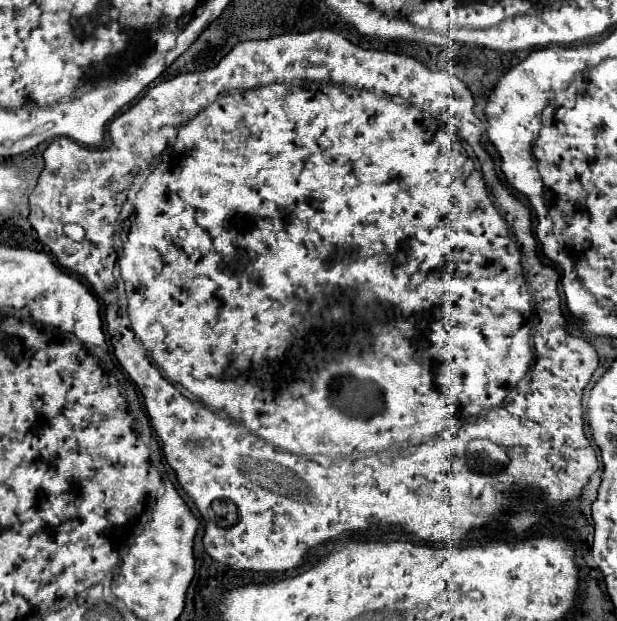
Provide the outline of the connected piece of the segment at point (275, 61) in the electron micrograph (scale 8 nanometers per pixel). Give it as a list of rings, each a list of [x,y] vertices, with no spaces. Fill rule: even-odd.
[[[315,29],[315,31],[307,31],[307,33],[285,33],[285,35],[269,37],[269,39],[263,39],[263,41],[241,41],[241,43],[237,43],[215,67],[205,69],[205,71],[199,71],[199,73],[183,73],[183,75],[177,75],[177,77],[173,77],[173,79],[167,79],[167,81],[161,81],[161,83],[153,85],[153,87],[147,91],[145,97],[141,97],[129,111],[125,111],[123,115],[119,115],[119,117],[111,123],[111,145],[105,147],[105,149],[87,149],[87,147],[81,147],[81,145],[77,145],[75,141],[71,141],[71,139],[67,139],[67,137],[57,137],[57,139],[47,147],[47,151],[43,153],[43,157],[45,157],[45,169],[43,169],[41,175],[39,175],[37,187],[35,187],[33,193],[29,195],[29,205],[31,205],[31,217],[29,217],[29,221],[31,221],[31,225],[37,229],[41,243],[45,243],[45,245],[55,253],[57,261],[59,261],[63,267],[67,267],[69,271],[79,273],[81,277],[85,277],[85,279],[89,281],[89,285],[93,287],[95,295],[101,297],[101,299],[107,303],[107,311],[105,311],[105,313],[107,313],[109,331],[117,331],[117,329],[119,329],[119,321],[121,321],[121,309],[117,307],[119,293],[115,293],[115,297],[113,297],[113,291],[115,291],[115,285],[117,285],[117,283],[115,283],[115,277],[113,277],[113,267],[115,267],[115,261],[117,261],[117,245],[115,245],[115,239],[113,239],[115,229],[117,229],[117,217],[119,217],[119,213],[121,213],[121,205],[125,203],[125,195],[127,195],[127,191],[129,191],[129,187],[131,187],[129,181],[145,167],[145,161],[151,161],[155,155],[159,155],[159,153],[169,145],[169,141],[173,141],[173,137],[177,135],[177,139],[175,139],[175,143],[173,143],[175,155],[163,159],[163,161],[153,169],[153,173],[147,177],[145,185],[141,187],[141,191],[139,191],[137,197],[135,197],[135,211],[133,211],[133,215],[123,223],[123,235],[121,235],[121,239],[123,239],[123,253],[121,253],[121,257],[119,257],[119,265],[121,265],[121,277],[123,277],[123,281],[125,281],[127,313],[129,313],[129,319],[131,319],[131,329],[133,329],[135,333],[127,327],[127,345],[113,345],[113,347],[115,347],[115,357],[119,359],[121,367],[129,373],[129,377],[137,383],[139,391],[141,391],[143,397],[145,397],[145,407],[147,407],[147,413],[149,413],[149,417],[151,417],[151,425],[153,425],[155,433],[157,433],[159,439],[163,441],[163,453],[165,453],[167,463],[169,463],[171,469],[175,471],[177,481],[179,481],[179,485],[183,487],[183,491],[193,499],[195,507],[197,507],[199,513],[201,513],[201,519],[203,519],[203,525],[205,525],[203,547],[205,547],[205,551],[207,551],[215,561],[219,561],[219,563],[223,563],[223,565],[227,565],[227,567],[231,567],[231,569],[251,569],[251,571],[277,571],[277,573],[283,573],[283,571],[295,569],[295,567],[303,561],[303,555],[305,555],[311,547],[317,547],[317,545],[321,545],[321,543],[325,543],[325,541],[337,539],[337,537],[339,537],[341,533],[345,533],[345,531],[363,531],[363,529],[369,529],[373,523],[377,523],[377,525],[381,523],[381,527],[385,527],[385,525],[389,525],[389,523],[399,525],[399,527],[403,527],[403,529],[407,529],[407,531],[415,533],[417,537],[421,537],[421,539],[425,539],[425,541],[431,541],[431,543],[453,542],[461,539],[461,537],[465,537],[467,531],[471,531],[471,529],[475,529],[475,527],[483,527],[483,525],[487,525],[491,519],[501,517],[503,511],[513,511],[511,517],[505,519],[505,525],[507,525],[509,529],[521,533],[521,531],[527,531],[527,529],[537,521],[539,511],[537,511],[533,505],[529,505],[529,503],[525,503],[525,505],[513,505],[511,499],[517,495],[519,487],[535,485],[535,487],[539,487],[539,489],[543,491],[543,499],[545,499],[549,505],[559,505],[559,503],[563,503],[563,501],[569,501],[569,499],[577,497],[577,495],[581,493],[583,485],[589,481],[591,473],[599,467],[595,447],[593,447],[591,441],[587,439],[587,435],[585,435],[585,423],[583,423],[583,389],[585,389],[585,385],[589,383],[591,375],[593,375],[595,369],[597,369],[597,363],[599,363],[597,351],[595,351],[595,347],[589,345],[585,339],[571,335],[571,329],[569,329],[567,317],[563,315],[561,299],[559,299],[559,293],[557,293],[559,273],[557,273],[557,269],[555,269],[553,265],[545,265],[545,263],[537,257],[537,253],[535,253],[537,241],[535,241],[535,237],[531,235],[531,213],[529,213],[529,209],[527,209],[523,203],[519,203],[519,201],[513,197],[513,193],[497,179],[497,173],[493,171],[493,161],[491,161],[491,157],[487,155],[487,151],[485,151],[485,149],[481,147],[481,143],[479,143],[479,139],[481,139],[482,135],[486,132],[486,128],[486,121],[479,119],[479,117],[473,113],[473,97],[471,97],[467,85],[461,83],[457,77],[453,77],[453,75],[449,75],[449,73],[445,73],[445,71],[431,71],[431,69],[427,69],[421,61],[417,61],[417,59],[413,59],[413,57],[407,57],[407,55],[401,55],[401,53],[361,49],[361,47],[349,43],[341,33],[335,33],[335,31],[331,31],[331,29]],[[235,89],[245,91],[245,93],[225,95],[223,99],[219,99],[219,101],[215,101],[213,105],[209,105],[209,101],[215,99],[217,95],[227,93],[227,91],[235,91]],[[463,143],[468,143],[475,149],[475,155],[477,155],[477,161],[479,161],[479,165],[481,165],[481,171],[485,173],[485,181],[483,181],[481,171],[475,169],[473,161],[467,157],[467,153],[465,153],[465,149],[463,149]],[[67,223],[79,223],[79,225],[85,229],[83,241],[79,241],[79,243],[77,243],[77,241],[71,241],[71,239],[63,233],[61,227],[67,225]],[[521,253],[525,253],[525,271],[529,273],[529,277],[523,277]],[[525,279],[529,281],[529,289],[531,289],[531,293],[533,293],[533,301],[535,301],[535,305],[537,305],[537,317],[539,317],[539,325],[537,325],[537,329],[535,329],[535,333],[533,333],[533,349],[535,349],[535,359],[537,359],[537,365],[533,365],[533,369],[529,369],[529,367],[531,367],[531,361],[533,361],[533,351],[531,351],[531,345],[529,345],[529,337],[531,337],[531,329],[533,329],[533,323],[535,323],[535,317],[533,317],[535,309],[533,309],[531,293],[529,293],[529,289],[527,289]],[[135,335],[137,335],[137,337],[143,341],[143,345],[151,351],[153,361],[159,365],[159,369],[165,373],[165,377],[169,377],[171,381],[181,383],[187,391],[191,391],[193,395],[197,395],[207,407],[211,407],[211,409],[215,409],[215,411],[223,411],[223,413],[227,413],[231,419],[229,419],[229,417],[219,417],[219,415],[215,415],[213,411],[205,409],[201,403],[191,401],[191,399],[187,399],[185,395],[181,395],[181,391],[179,391],[171,381],[167,381],[167,379],[161,375],[161,371],[147,359],[147,349],[145,349],[145,347],[139,347],[141,341],[137,341]],[[509,389],[513,389],[513,393],[511,393],[513,405],[505,405],[505,407],[501,407],[501,409],[493,409],[493,407],[499,407],[499,405],[503,403],[503,399],[507,397]],[[463,411],[489,411],[489,415],[481,417],[481,421],[469,421],[469,425],[465,425],[465,429],[447,429],[447,427],[451,427],[451,425],[457,425],[457,427],[461,425],[461,421],[463,421],[463,419],[461,419]],[[223,499],[233,501],[233,503],[237,505],[237,523],[235,523],[233,527],[227,527],[227,529],[223,529],[223,527],[217,525],[215,513],[213,513],[213,509],[211,509],[211,503],[213,503],[213,501],[223,501]]]

